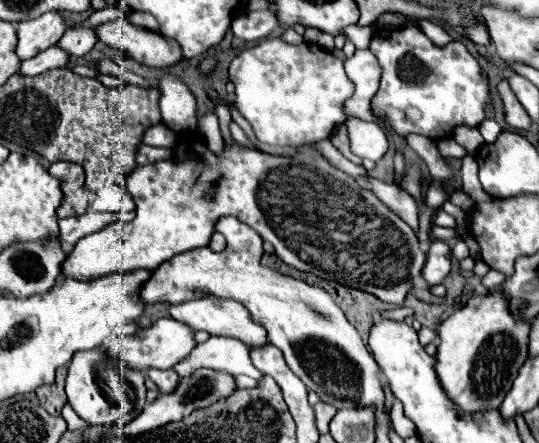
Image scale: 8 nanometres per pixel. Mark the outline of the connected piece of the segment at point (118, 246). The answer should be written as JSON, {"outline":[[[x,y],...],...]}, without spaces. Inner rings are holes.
{"outline":[[[194,133],[190,137],[180,137],[178,147],[174,147],[174,155],[168,161],[142,165],[134,173],[130,173],[128,191],[136,201],[138,209],[134,221],[110,223],[100,231],[82,237],[74,245],[70,255],[64,259],[62,277],[76,277],[76,281],[92,281],[92,277],[102,277],[108,273],[126,273],[136,269],[154,271],[162,261],[168,261],[176,253],[194,247],[206,247],[210,235],[214,233],[214,223],[222,215],[242,217],[244,223],[252,225],[252,229],[256,229],[262,239],[272,243],[276,255],[284,263],[300,271],[314,273],[322,279],[332,279],[342,285],[368,291],[378,299],[394,305],[402,305],[406,293],[414,283],[414,277],[420,275],[426,261],[426,255],[418,245],[416,233],[408,227],[408,223],[404,223],[370,191],[362,189],[350,175],[332,167],[310,145],[298,147],[296,155],[292,157],[282,157],[260,153],[256,149],[246,149],[234,143],[226,147],[222,157],[216,157],[204,145],[204,139]],[[212,187],[216,187],[216,197],[208,201],[206,193]]]}

